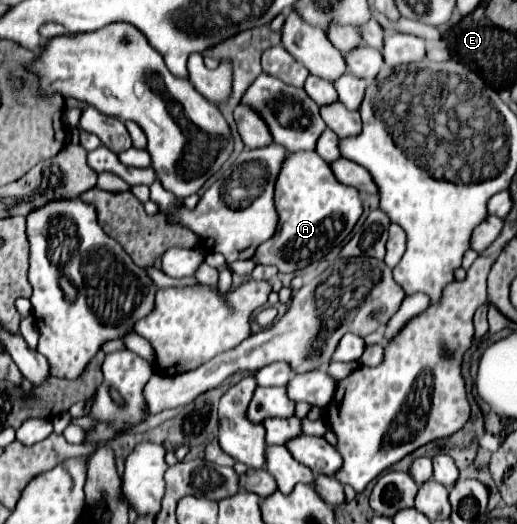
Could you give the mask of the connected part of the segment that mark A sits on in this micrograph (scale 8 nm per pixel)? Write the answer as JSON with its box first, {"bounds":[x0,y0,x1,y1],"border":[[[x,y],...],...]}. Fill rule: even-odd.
{"bounds":[252,152,362,272],"border":[[[290,152],[286,156],[274,184],[274,204],[278,210],[278,232],[256,248],[252,260],[254,264],[272,264],[278,268],[278,272],[296,272],[306,268],[310,262],[322,260],[332,248],[340,246],[346,240],[362,214],[362,200],[358,190],[340,184],[334,178],[330,166],[322,162],[322,158],[318,158],[318,154],[314,152]]]}

